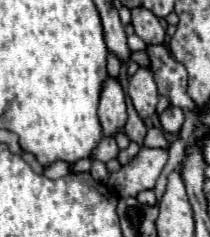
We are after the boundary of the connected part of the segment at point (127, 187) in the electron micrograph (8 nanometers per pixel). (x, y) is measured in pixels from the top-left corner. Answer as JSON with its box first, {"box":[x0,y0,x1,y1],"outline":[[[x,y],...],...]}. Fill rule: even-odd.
{"box":[110,147,166,197],"outline":[[[142,147],[128,165],[124,165],[118,173],[110,175],[110,189],[118,197],[136,197],[144,189],[154,189],[166,161],[166,149]]]}

